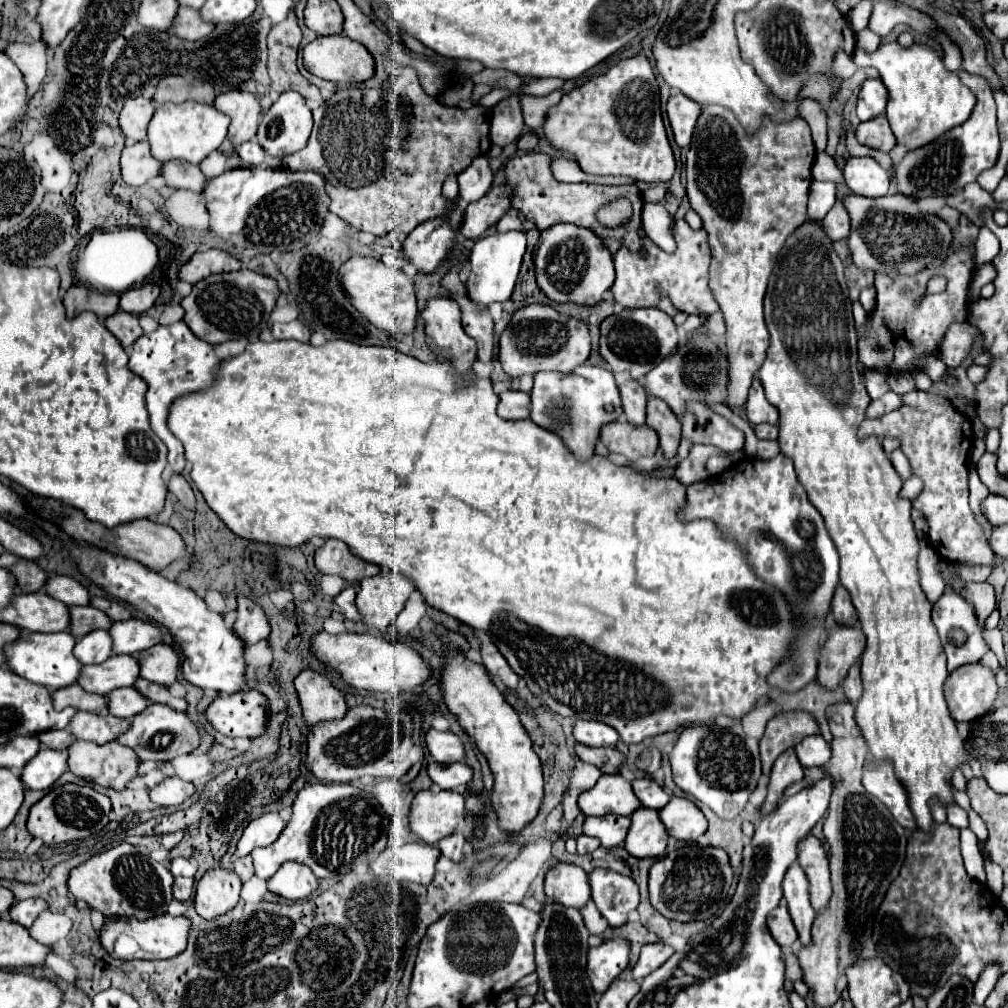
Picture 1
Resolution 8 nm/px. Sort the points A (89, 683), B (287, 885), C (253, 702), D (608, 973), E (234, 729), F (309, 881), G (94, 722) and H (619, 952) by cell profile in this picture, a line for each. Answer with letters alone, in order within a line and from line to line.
A
B F
C E
D H
G

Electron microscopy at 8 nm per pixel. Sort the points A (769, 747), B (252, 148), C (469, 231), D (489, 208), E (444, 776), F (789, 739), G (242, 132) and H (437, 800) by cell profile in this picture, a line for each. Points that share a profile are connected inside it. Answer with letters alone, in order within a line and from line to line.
A F
B
C D
E
G
H

